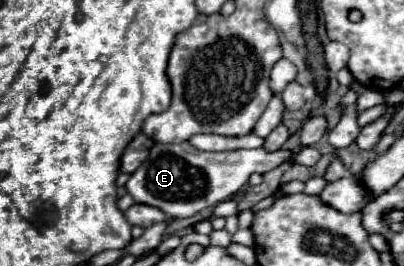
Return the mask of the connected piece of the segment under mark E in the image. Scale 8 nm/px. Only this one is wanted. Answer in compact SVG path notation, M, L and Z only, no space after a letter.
M189 141L173 145L155 143L149 151L149 157L129 177L125 189L137 203L153 205L169 217L185 219L229 199L243 185L247 185L251 173L267 173L279 163L283 163L287 157L289 153L281 149L273 153L267 153L265 149L239 149L215 153L199 151Z

